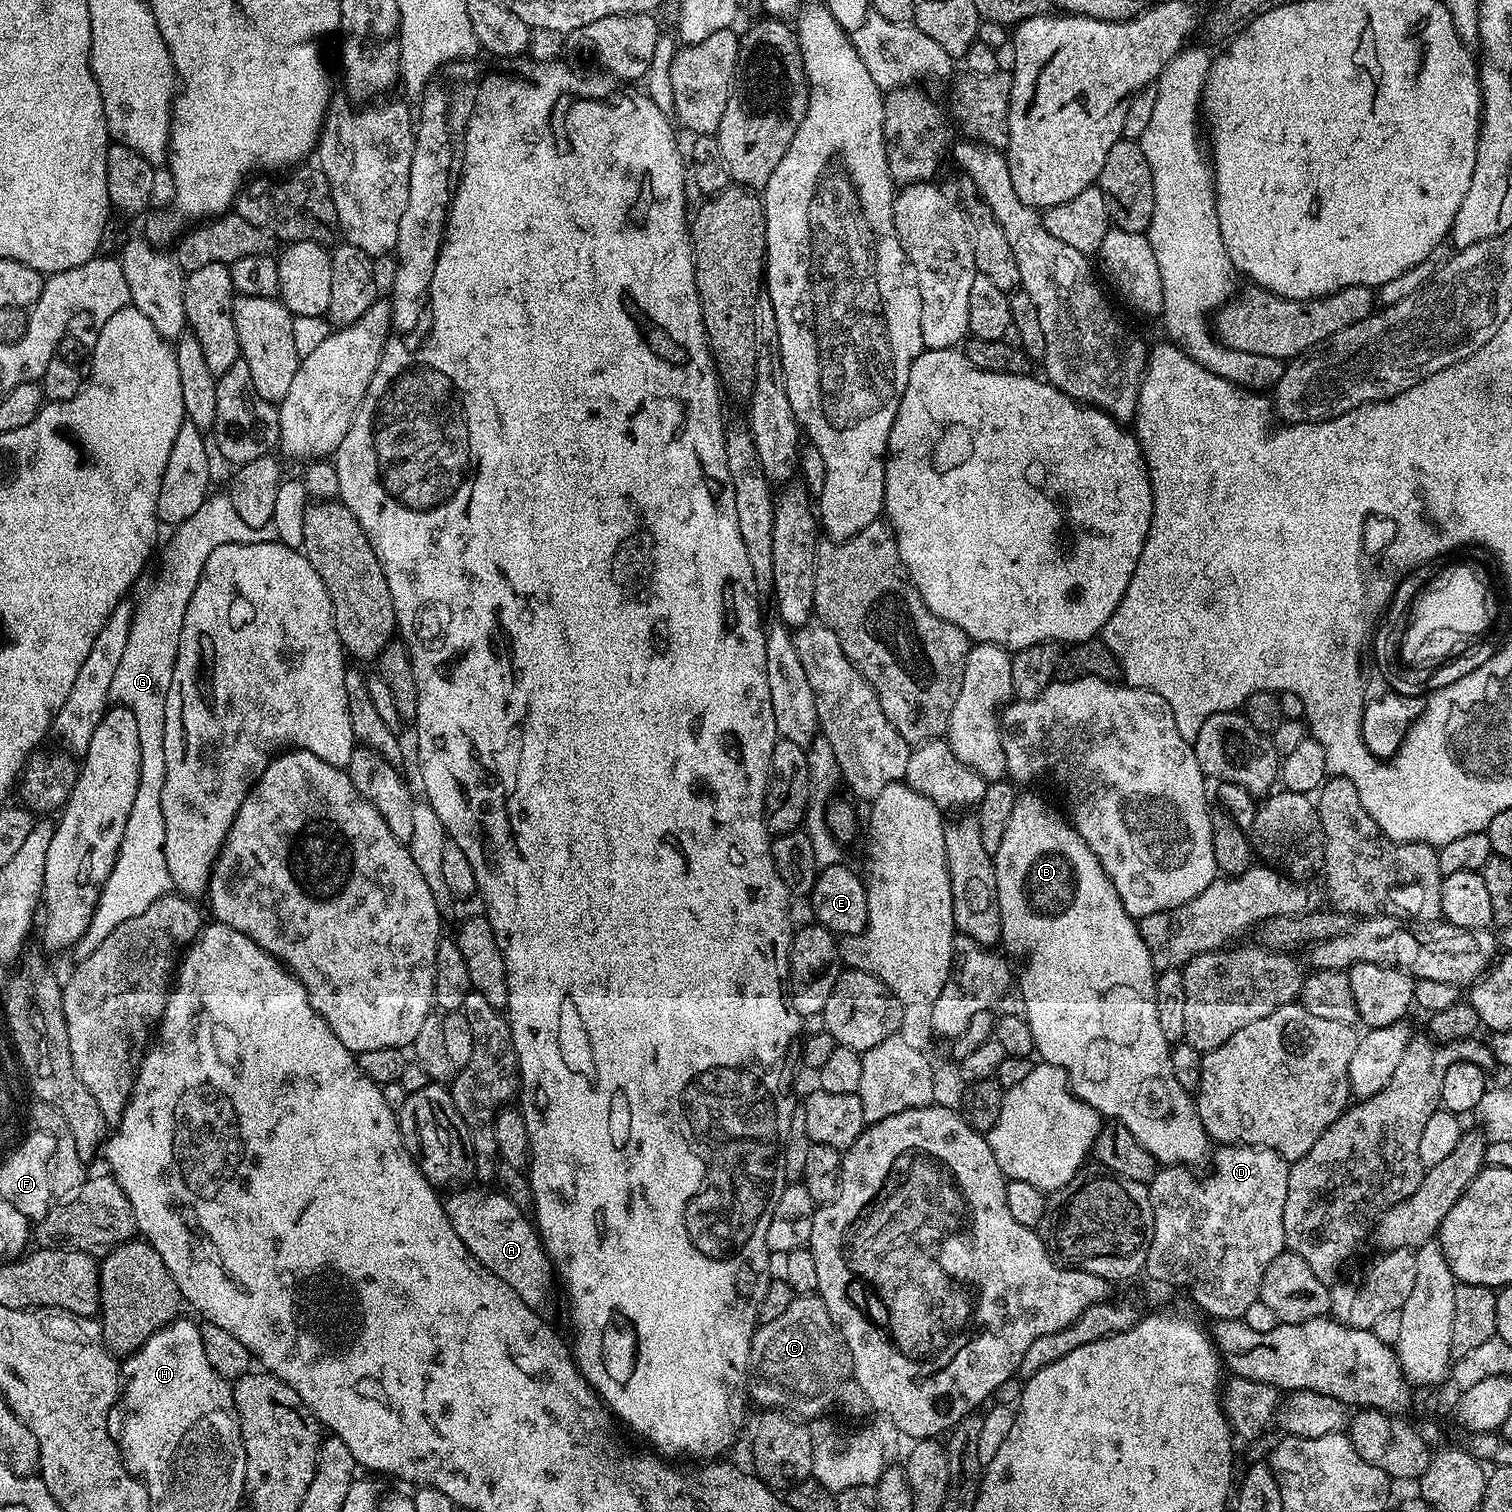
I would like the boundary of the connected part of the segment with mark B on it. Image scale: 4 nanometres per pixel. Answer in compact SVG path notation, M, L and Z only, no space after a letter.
M1017 795L1014 814L1010 814L1010 826L1006 826L1006 834L1002 837L1002 846L994 853L996 861L996 881L998 882L998 906L1002 918L1000 939L1003 947L1008 947L1016 956L1025 956L1028 961L1024 964L1024 973L1019 973L1018 988L1024 999L1022 1015L1028 1021L1030 1034L1034 1034L1035 1055L1045 1064L1058 1066L1068 1076L1068 1083L1072 1085L1073 1094L1083 1104L1099 1112L1101 1117L1112 1119L1112 1122L1126 1126L1130 1134L1139 1144L1205 1144L1209 1143L1206 1130L1198 1118L1196 1101L1193 1093L1186 1091L1178 1078L1174 1078L1172 1065L1172 1048L1162 1034L1162 1026L1158 1023L1158 1006L1156 1005L1156 977L1157 968L1152 964L1151 952L1148 944L1142 938L1137 921L1122 906L1118 898L1118 890L1110 882L1106 870L1098 862L1094 850L1090 850L1088 843L1080 837L1078 830L1063 815L1059 816L1054 809L1040 796Z

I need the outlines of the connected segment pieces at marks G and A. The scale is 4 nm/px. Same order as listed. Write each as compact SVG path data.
M209 494L190 514L190 518L175 525L172 541L168 544L168 553L164 556L164 565L160 568L160 577L156 585L135 605L130 626L130 638L126 638L126 650L122 650L122 662L118 662L118 671L114 673L114 682L110 682L109 701L121 708L128 708L138 722L138 746L142 750L142 770L138 778L138 794L134 794L134 806L130 806L130 818L126 818L126 834L122 834L122 846L118 850L118 858L110 870L110 878L102 886L102 894L96 903L94 914L90 918L90 926L86 926L86 934L75 944L74 953L77 961L85 960L122 922L130 922L130 918L138 918L158 898L169 895L173 891L170 870L166 870L166 822L162 818L162 786L166 782L166 754L164 753L164 707L166 694L170 690L170 682L174 678L174 666L178 654L178 642L182 634L182 618L186 618L186 606L190 606L190 598L194 598L194 586L202 578L202 570L206 566L206 558L218 550L223 544L257 544L258 542L278 542L279 534L275 522L266 522L265 526L255 528L246 526L242 517L234 510L234 502L230 502L227 494Z
M471 1188L453 1191L453 1196L443 1201L454 1234L458 1234L466 1250L470 1250L470 1254L474 1254L474 1258L478 1258L486 1270L502 1278L502 1282L506 1282L506 1286L510 1286L510 1290L514 1290L514 1294L518 1294L526 1306L543 1309L552 1280L554 1284L554 1269L535 1223L520 1212L503 1192L483 1192L480 1188Z

